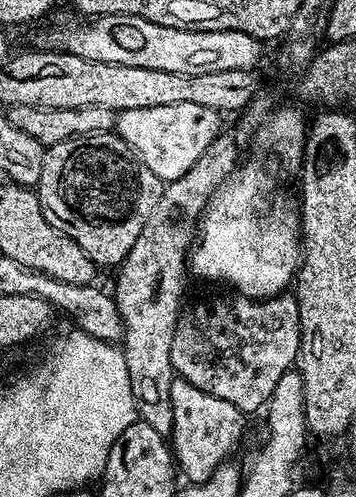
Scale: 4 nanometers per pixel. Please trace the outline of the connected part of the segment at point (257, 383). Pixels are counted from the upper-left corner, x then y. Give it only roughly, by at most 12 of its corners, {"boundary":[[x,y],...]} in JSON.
{"boundary":[[297,301],[186,306],[171,365],[243,413],[296,364]]}

